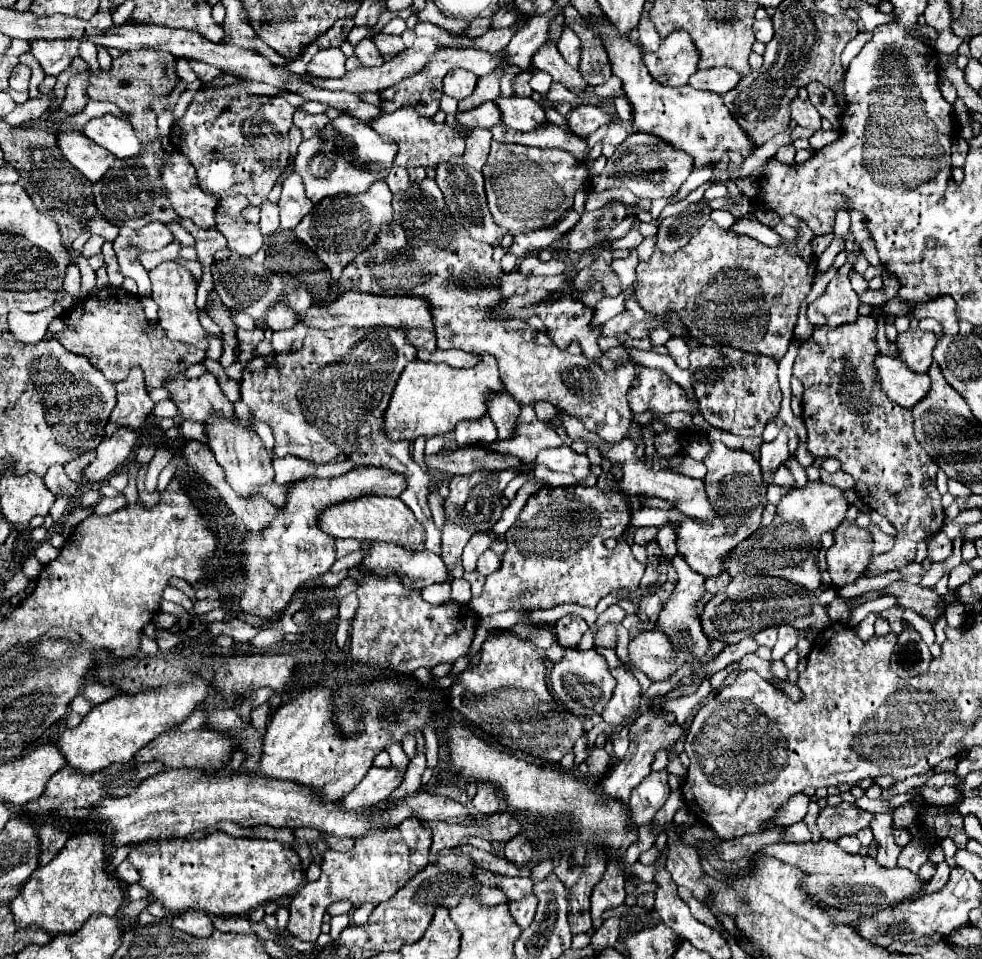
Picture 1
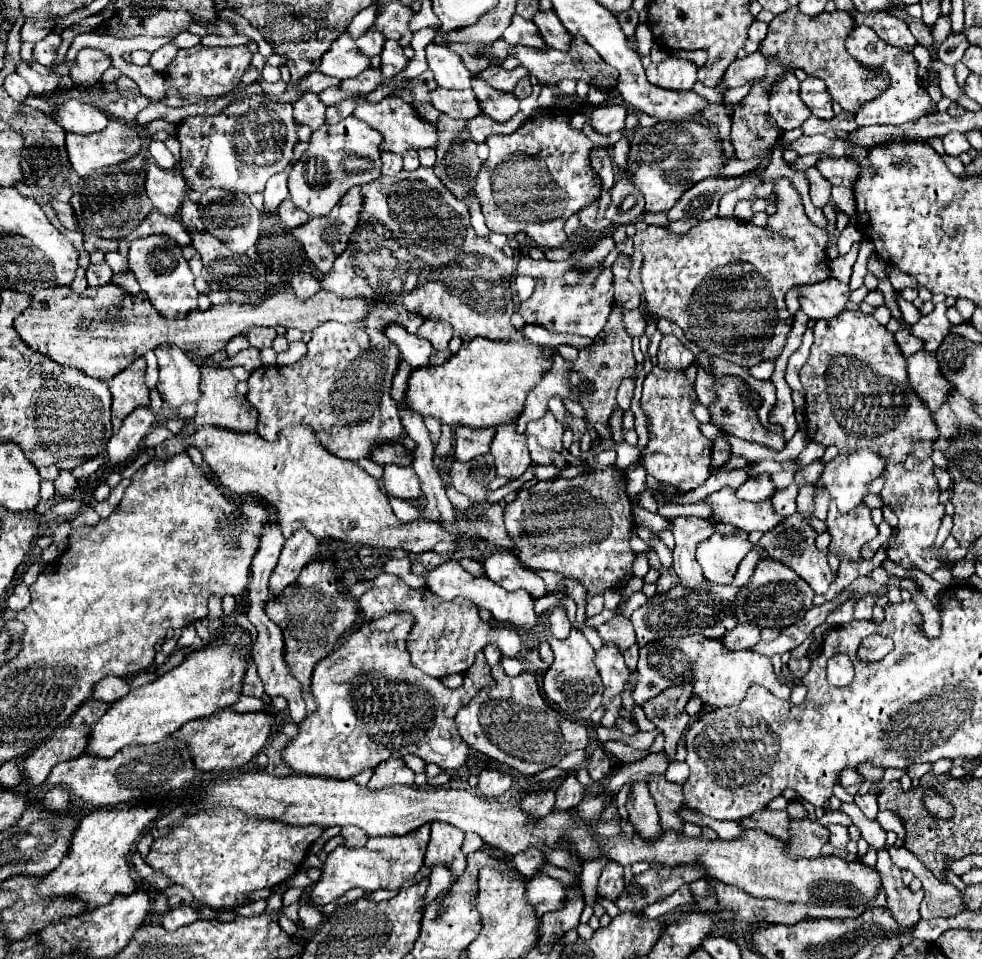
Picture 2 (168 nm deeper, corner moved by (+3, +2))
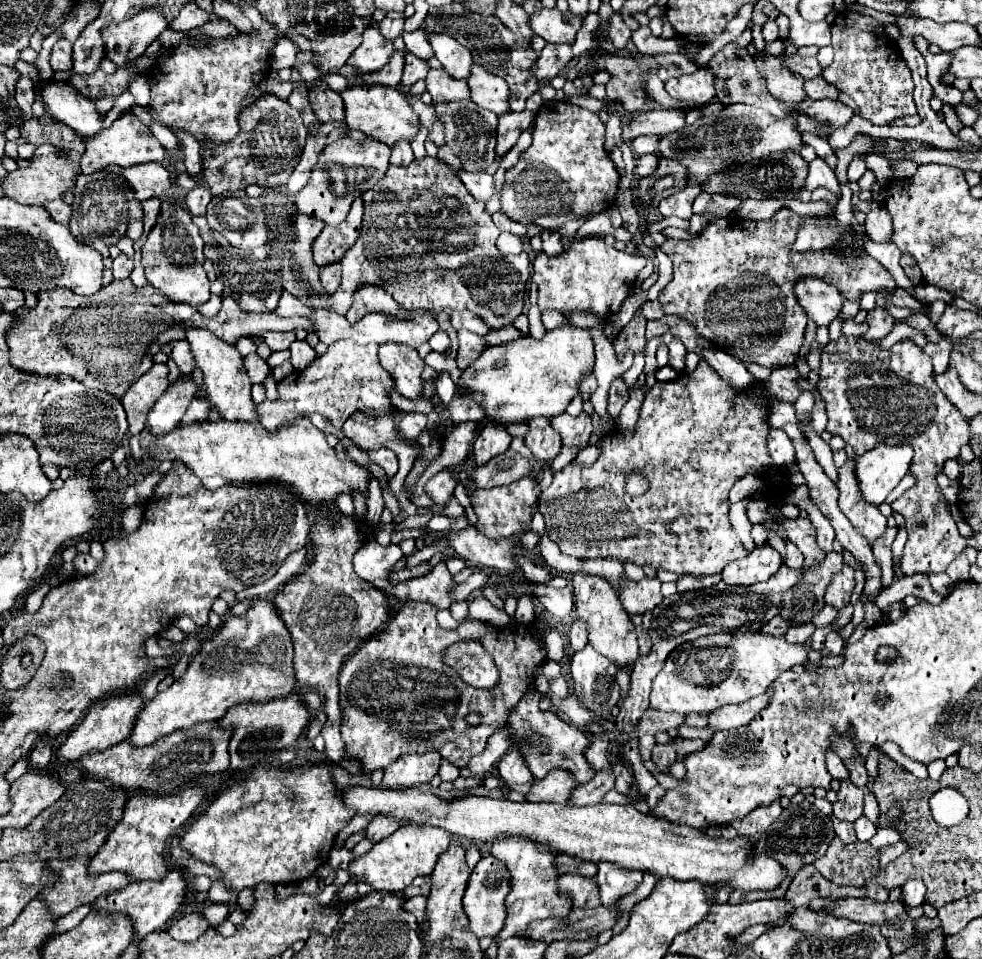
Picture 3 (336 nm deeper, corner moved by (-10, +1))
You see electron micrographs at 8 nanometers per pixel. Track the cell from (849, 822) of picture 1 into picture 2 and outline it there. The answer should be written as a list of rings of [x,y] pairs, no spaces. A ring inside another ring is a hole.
[[[791,819],[791,837],[789,843],[789,855],[791,857],[817,857],[821,853],[821,847],[829,841],[829,831],[817,821],[795,821]]]

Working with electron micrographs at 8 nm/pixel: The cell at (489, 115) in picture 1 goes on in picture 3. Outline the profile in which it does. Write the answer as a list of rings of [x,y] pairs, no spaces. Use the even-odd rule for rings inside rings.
[[[444,68],[430,70],[426,76],[426,90],[430,92],[434,102],[450,102],[450,100],[464,100],[470,98],[468,86],[464,80],[454,80]]]

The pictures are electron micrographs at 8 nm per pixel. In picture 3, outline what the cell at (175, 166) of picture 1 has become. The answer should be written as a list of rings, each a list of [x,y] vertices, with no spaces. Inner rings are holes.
[[[146,162],[146,164],[134,164],[130,168],[104,168],[106,172],[122,174],[126,184],[138,194],[138,200],[148,200],[152,196],[170,198],[174,200],[176,186],[168,178],[168,170],[160,162]]]

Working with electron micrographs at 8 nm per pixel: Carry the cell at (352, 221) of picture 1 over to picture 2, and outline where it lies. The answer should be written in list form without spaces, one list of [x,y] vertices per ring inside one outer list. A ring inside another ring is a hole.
[[[353,187],[347,191],[347,195],[343,195],[343,199],[333,207],[333,211],[329,211],[329,215],[325,215],[321,219],[311,217],[307,223],[293,229],[293,235],[303,243],[307,257],[317,265],[317,269],[321,273],[329,273],[333,267],[333,259],[337,259],[337,255],[341,255],[341,251],[345,251],[345,247],[349,243],[349,235],[357,227],[361,203],[363,203],[361,187]]]

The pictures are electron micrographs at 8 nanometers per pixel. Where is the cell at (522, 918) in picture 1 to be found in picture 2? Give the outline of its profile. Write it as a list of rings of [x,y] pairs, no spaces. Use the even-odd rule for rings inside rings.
[[[535,875],[525,887],[525,899],[529,905],[533,905],[537,915],[543,917],[545,913],[563,907],[565,901],[563,883],[549,875]]]

